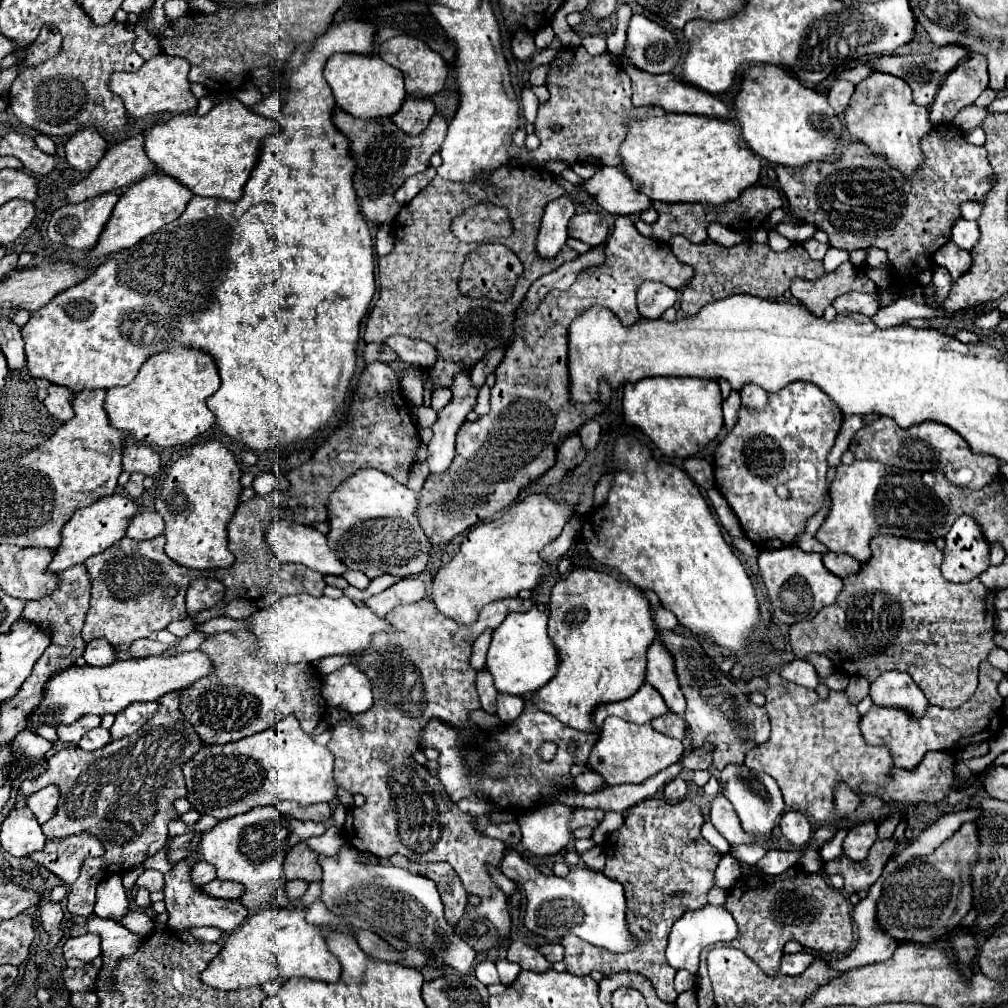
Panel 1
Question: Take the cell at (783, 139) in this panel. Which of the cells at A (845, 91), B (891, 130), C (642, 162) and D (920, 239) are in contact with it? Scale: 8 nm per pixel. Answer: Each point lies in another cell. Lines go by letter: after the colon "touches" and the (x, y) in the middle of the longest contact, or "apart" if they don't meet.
A: touches (831, 106)
B: touches (846, 127)
C: touches (743, 137)
D: touches (812, 162)

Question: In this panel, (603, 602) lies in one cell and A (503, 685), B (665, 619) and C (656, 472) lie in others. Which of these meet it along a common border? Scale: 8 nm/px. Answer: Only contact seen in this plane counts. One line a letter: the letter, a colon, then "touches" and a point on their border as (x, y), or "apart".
A: touches (555, 647)
B: touches (653, 620)
C: touches (636, 585)

